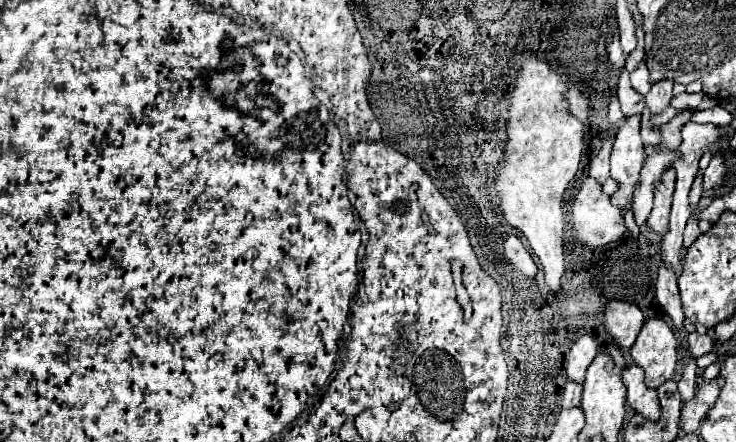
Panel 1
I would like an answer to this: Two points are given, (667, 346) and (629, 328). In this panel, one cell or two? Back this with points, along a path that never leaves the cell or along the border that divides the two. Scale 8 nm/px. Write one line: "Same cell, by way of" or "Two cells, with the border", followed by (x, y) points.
Two cells, with the border (630, 351), (647, 317)

